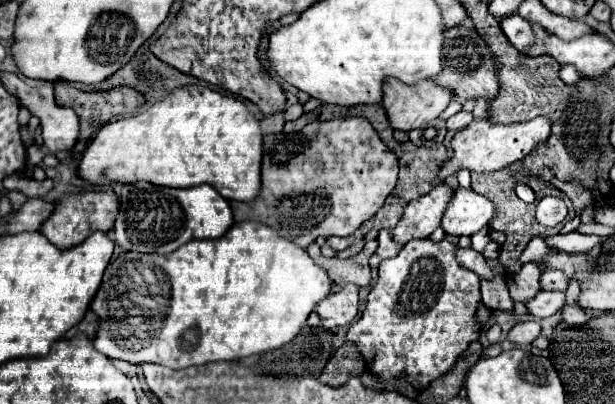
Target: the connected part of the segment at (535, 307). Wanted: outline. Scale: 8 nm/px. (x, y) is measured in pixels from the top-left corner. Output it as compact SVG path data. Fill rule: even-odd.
M539 291L533 301L525 303L525 307L533 317L543 319L543 317L551 317L557 311L561 311L563 301L565 301L565 293L561 293L561 291L551 291L551 293Z

